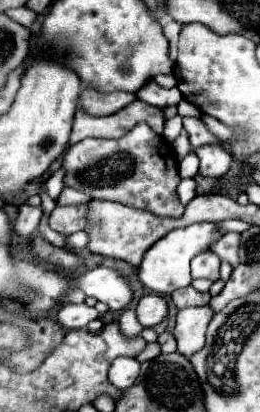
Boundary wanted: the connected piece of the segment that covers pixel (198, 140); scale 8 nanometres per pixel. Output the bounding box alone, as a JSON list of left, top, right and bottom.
[183,118,223,148]

